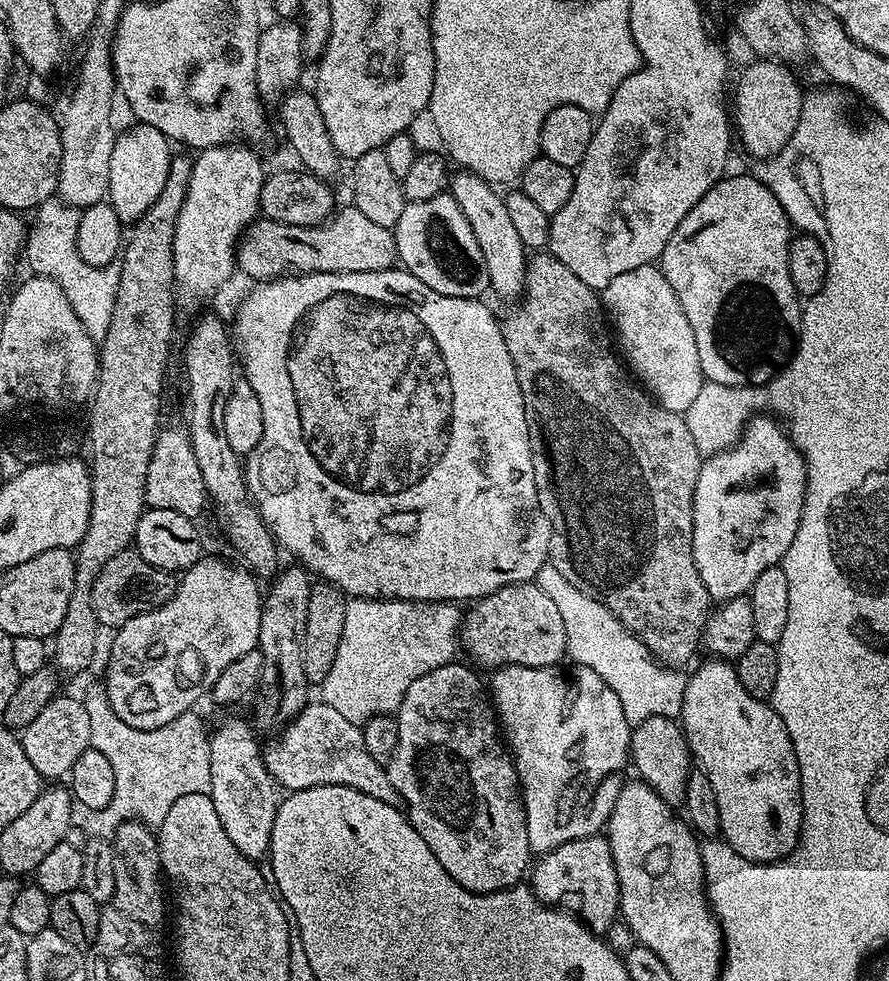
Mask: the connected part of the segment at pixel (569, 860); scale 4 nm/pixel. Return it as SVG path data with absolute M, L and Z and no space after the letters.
M603 835L578 838L543 853L531 869L530 887L537 900L575 914L597 934L607 933L617 923L620 914L618 874L614 870L612 851Z

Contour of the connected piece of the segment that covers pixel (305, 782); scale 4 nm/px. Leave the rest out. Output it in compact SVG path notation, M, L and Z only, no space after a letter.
M310 702L277 736L280 736L277 740L266 744L263 753L266 766L281 789L297 792L310 786L350 786L362 790L362 794L370 794L370 798L378 798L378 802L397 803L387 767L366 754L361 725L338 714L334 706Z

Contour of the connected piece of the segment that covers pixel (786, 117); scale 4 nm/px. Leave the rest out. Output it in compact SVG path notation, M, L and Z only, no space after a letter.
M753 59L753 64L740 76L736 84L734 104L734 132L744 143L746 151L764 160L779 154L798 130L798 118L804 109L805 89L800 89L793 72L777 60Z

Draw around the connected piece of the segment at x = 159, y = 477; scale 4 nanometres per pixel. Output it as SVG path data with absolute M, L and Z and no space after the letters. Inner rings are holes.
M183 423L161 427L156 433L156 445L150 458L150 470L146 470L146 490L144 503L148 508L158 510L178 510L178 514L199 517L199 512L209 503L208 491L202 482L202 470L194 458L194 446L190 444L190 434Z

